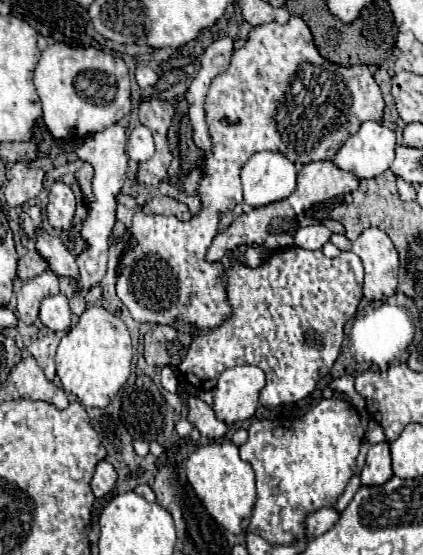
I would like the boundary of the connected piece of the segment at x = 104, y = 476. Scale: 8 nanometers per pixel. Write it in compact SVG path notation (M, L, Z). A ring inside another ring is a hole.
M102 460L102 462L96 466L96 472L94 472L92 482L90 482L94 496L96 496L96 498L106 496L106 494L114 488L114 484L116 484L116 470L114 470L112 464L108 464L106 460Z

